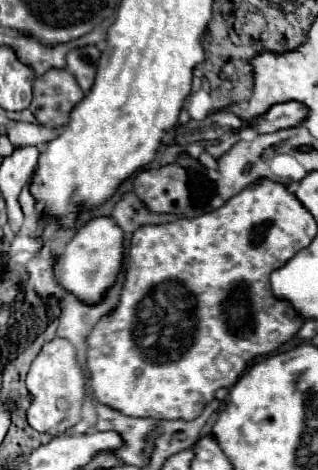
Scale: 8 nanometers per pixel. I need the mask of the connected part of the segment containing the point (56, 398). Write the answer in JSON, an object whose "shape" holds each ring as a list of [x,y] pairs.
{"shape":[[[55,337],[43,345],[39,355],[29,367],[25,379],[27,391],[31,395],[31,405],[27,409],[27,421],[35,431],[47,433],[49,429],[67,431],[81,419],[81,403],[85,397],[85,373],[77,363],[75,347],[61,337]]]}

